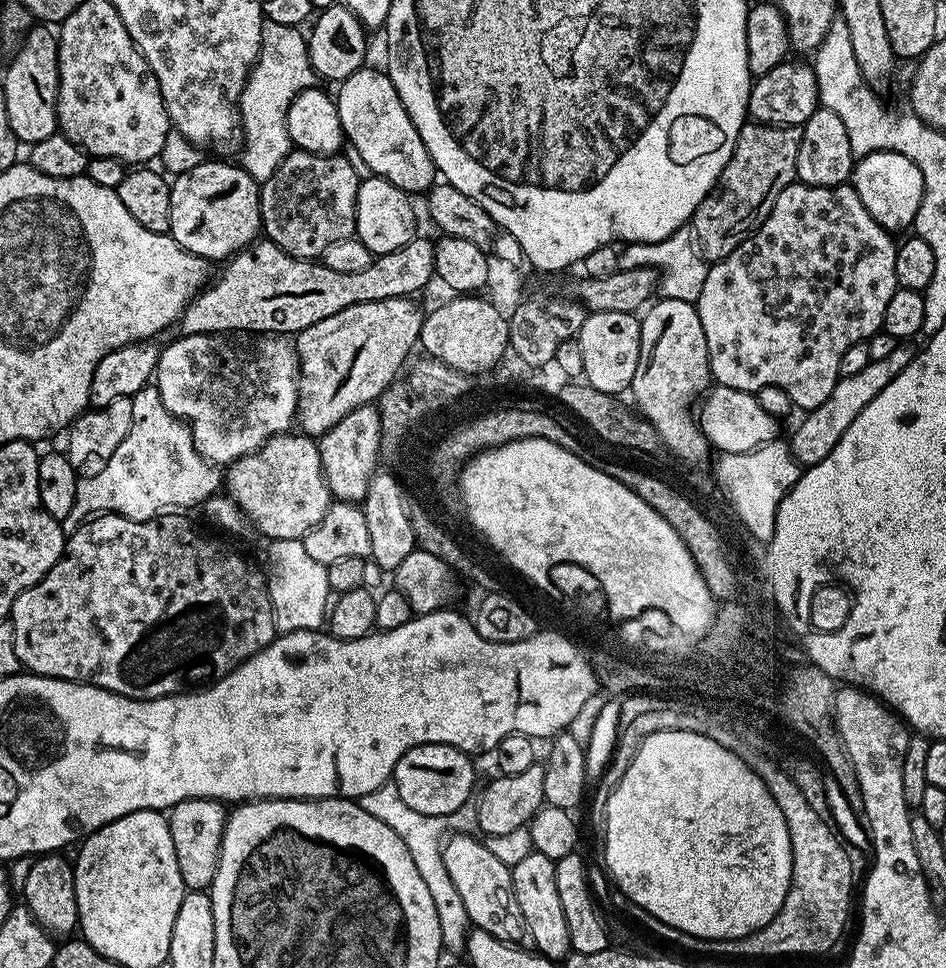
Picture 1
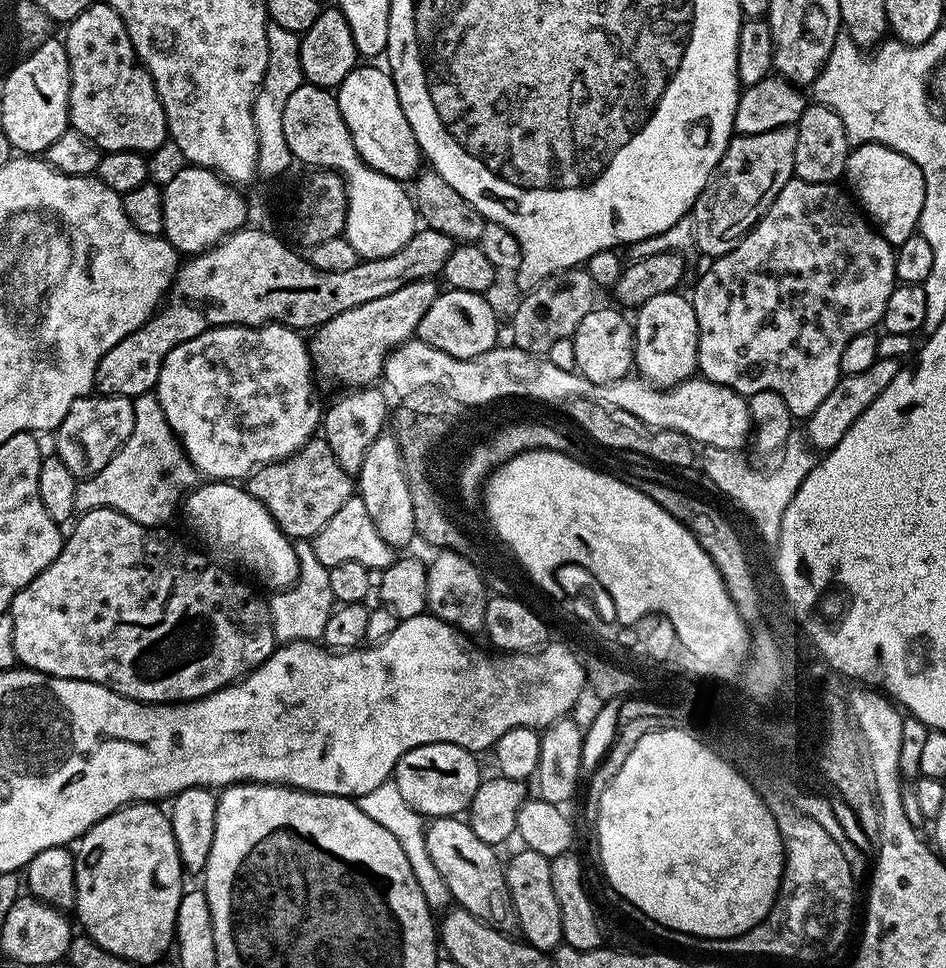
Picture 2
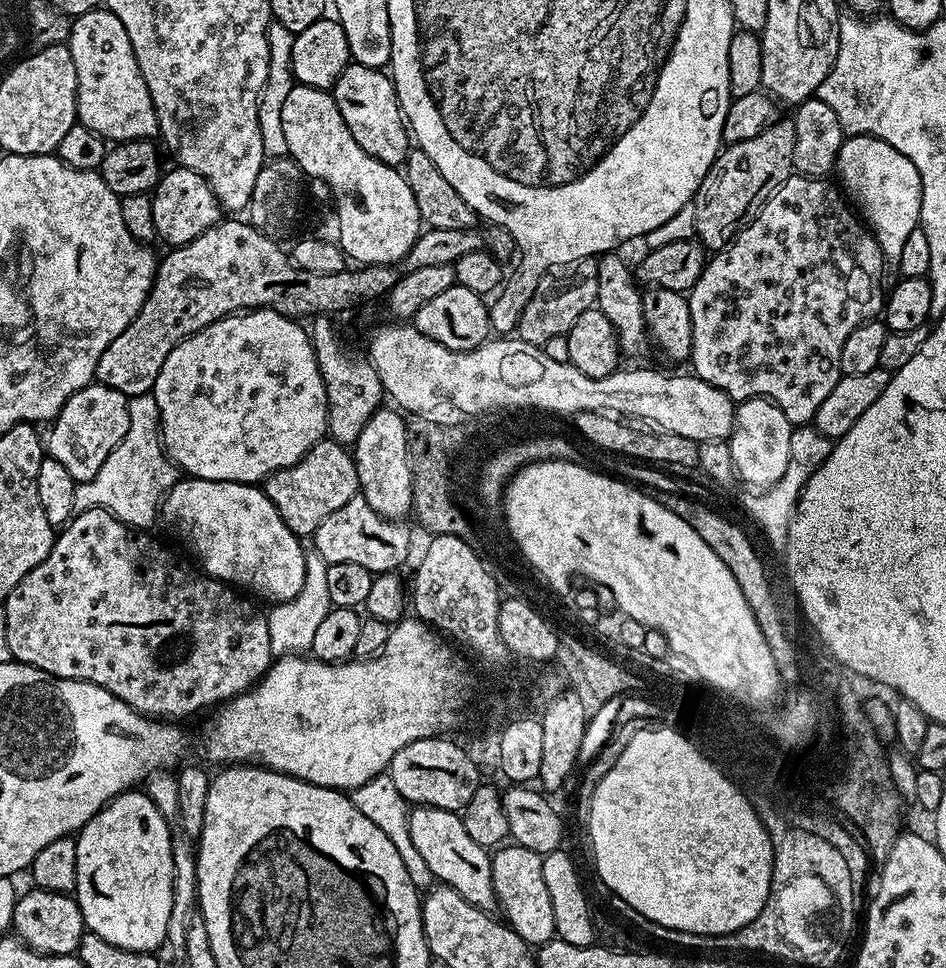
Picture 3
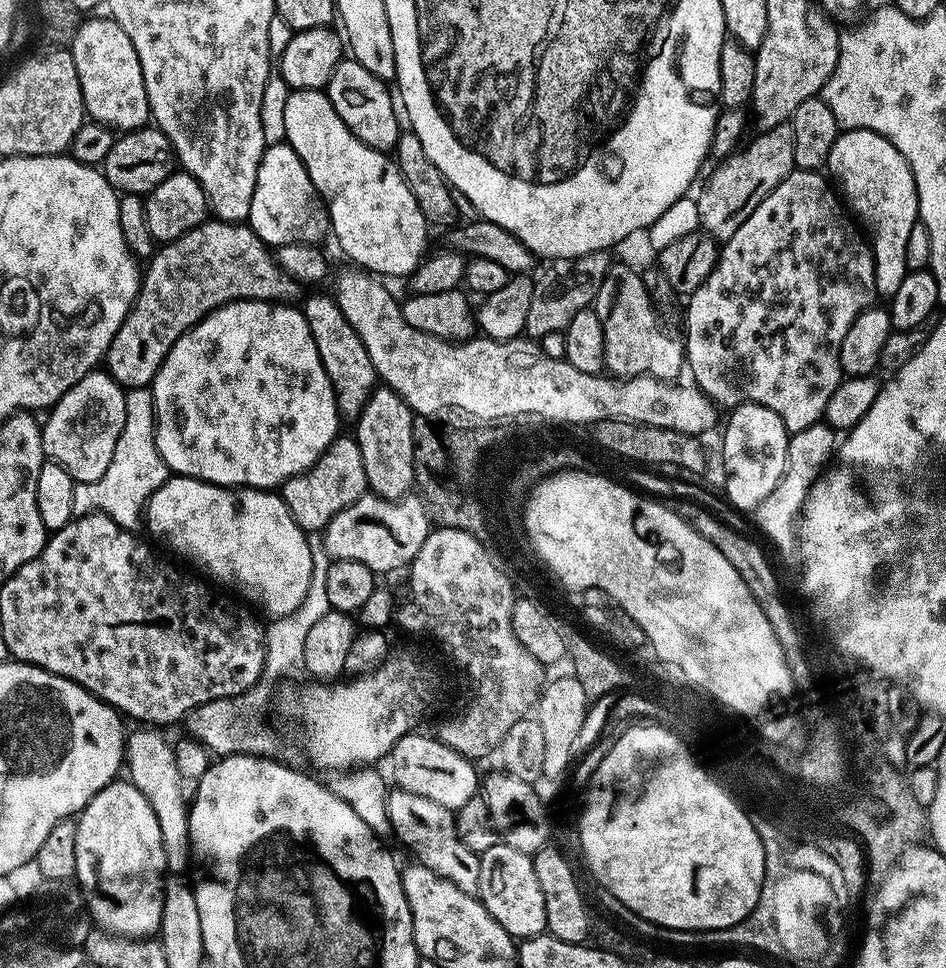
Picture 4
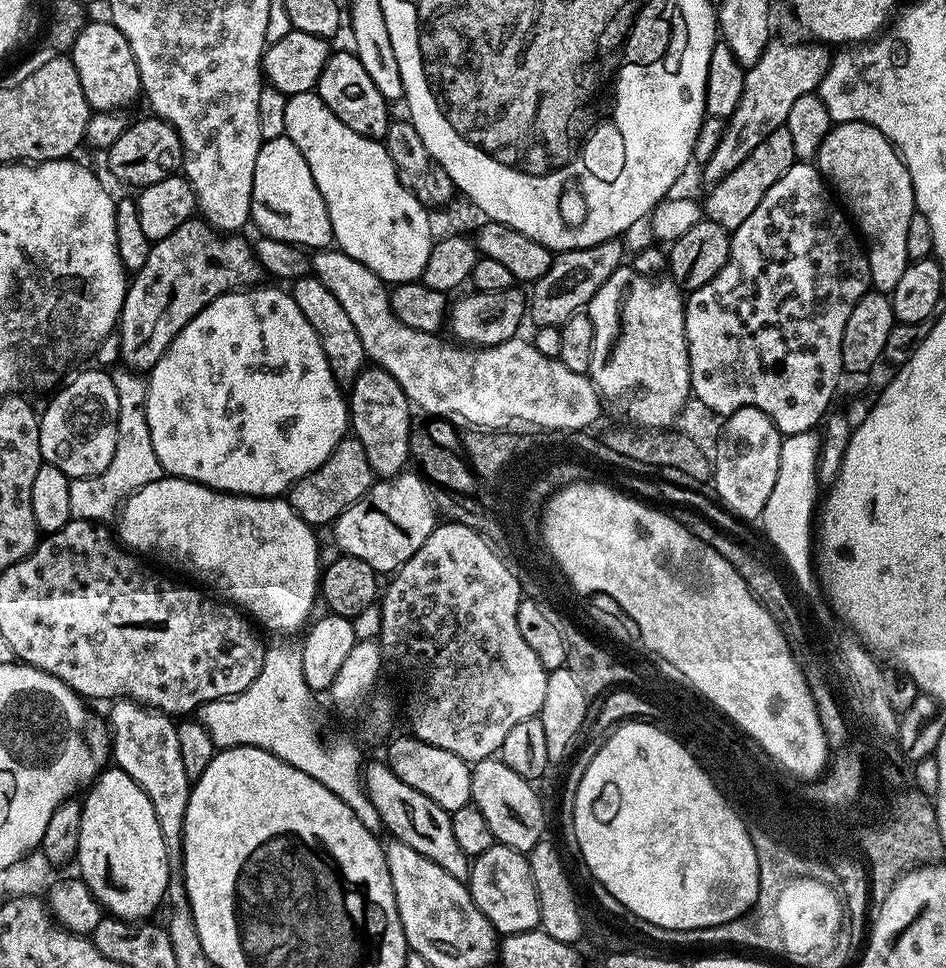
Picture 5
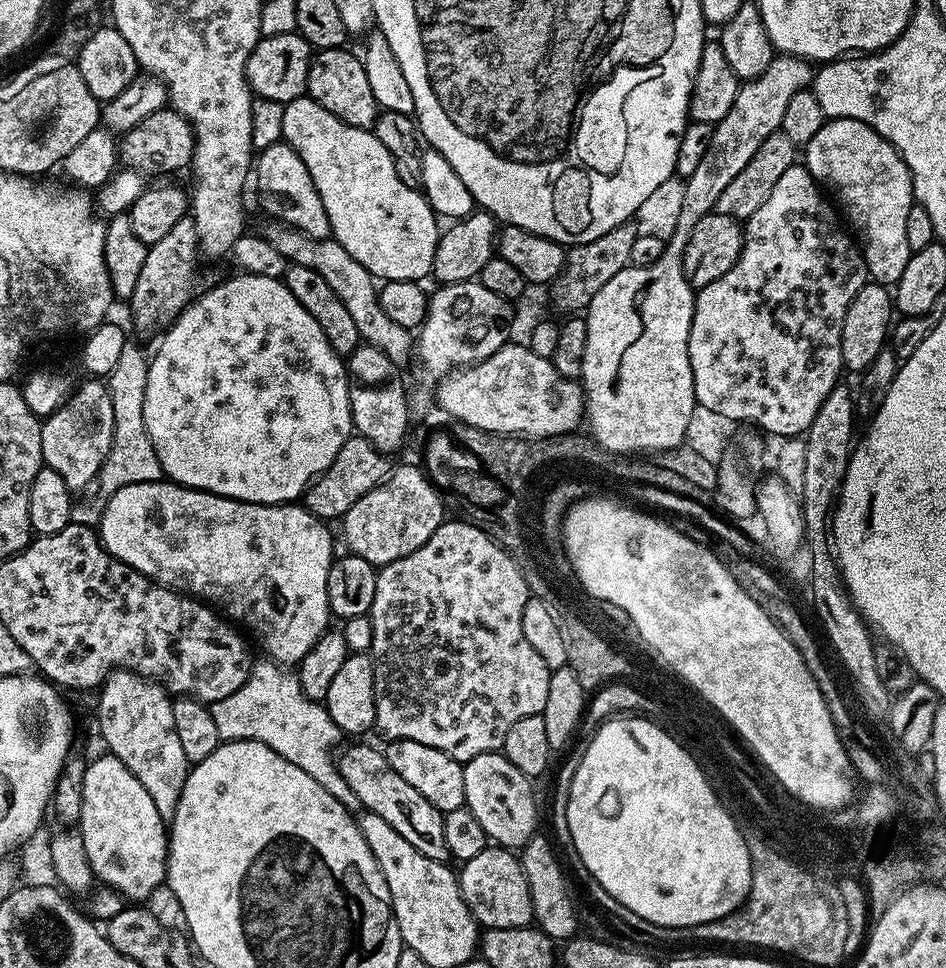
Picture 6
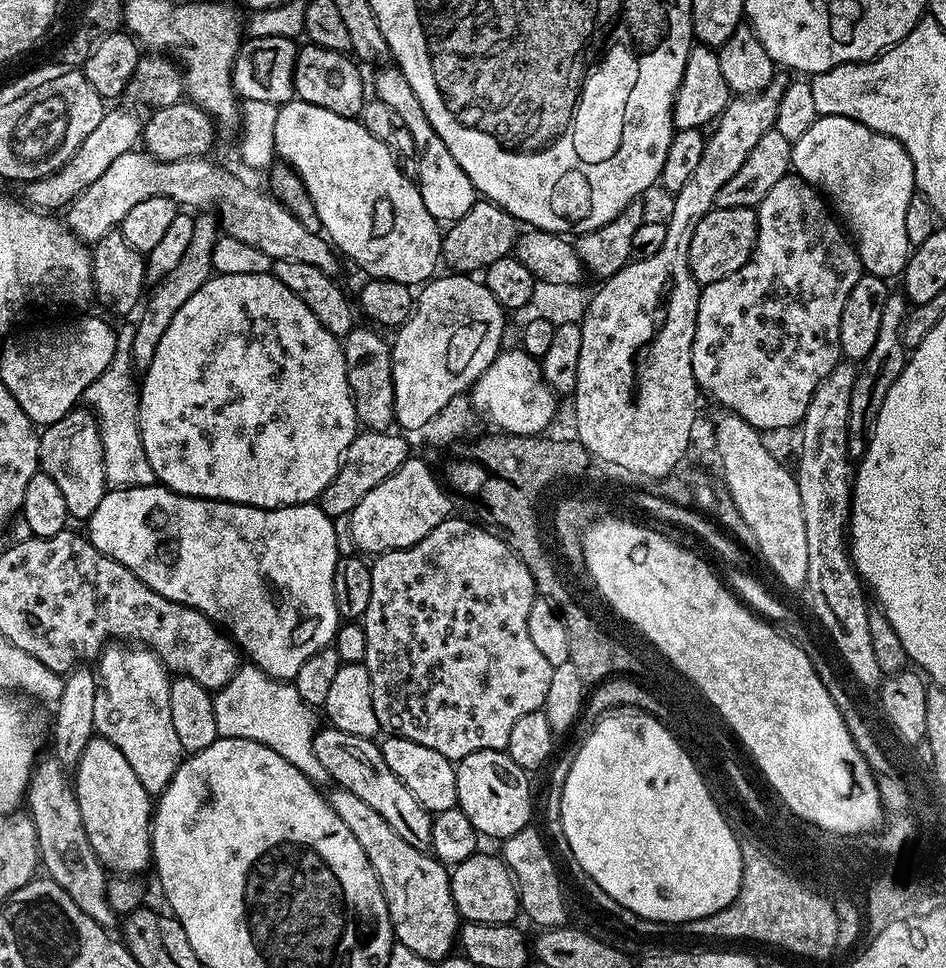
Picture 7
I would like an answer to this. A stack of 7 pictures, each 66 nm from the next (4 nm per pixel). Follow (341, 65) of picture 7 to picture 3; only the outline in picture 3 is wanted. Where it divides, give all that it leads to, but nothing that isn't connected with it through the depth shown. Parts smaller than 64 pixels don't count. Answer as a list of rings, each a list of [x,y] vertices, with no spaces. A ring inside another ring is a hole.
[[[349,62],[336,79],[331,94],[354,142],[358,142],[358,146],[362,146],[366,154],[378,158],[378,162],[393,166],[403,165],[407,161],[410,129],[400,111],[396,86],[387,71]]]

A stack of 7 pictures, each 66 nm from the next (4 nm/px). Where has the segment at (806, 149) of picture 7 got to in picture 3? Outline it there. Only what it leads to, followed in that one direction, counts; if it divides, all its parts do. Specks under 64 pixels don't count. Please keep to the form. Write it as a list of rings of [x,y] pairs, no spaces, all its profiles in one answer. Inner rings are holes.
[[[848,136],[840,147],[835,171],[840,172],[839,183],[847,199],[858,209],[863,223],[878,242],[885,261],[895,262],[902,255],[906,238],[920,227],[920,211],[924,205],[922,178],[914,162],[910,162],[906,154],[898,154],[894,146],[873,136]]]

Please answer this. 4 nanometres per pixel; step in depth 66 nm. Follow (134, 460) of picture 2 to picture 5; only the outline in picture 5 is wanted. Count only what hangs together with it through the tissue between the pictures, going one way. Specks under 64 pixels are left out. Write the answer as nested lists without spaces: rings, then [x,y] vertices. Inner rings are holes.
[[[125,368],[117,369],[111,375],[118,392],[118,438],[114,446],[114,458],[110,458],[110,466],[106,466],[102,474],[79,481],[78,492],[79,495],[81,492],[82,495],[89,496],[96,508],[116,510],[130,494],[161,479],[165,471],[158,462],[158,454],[154,454],[154,442],[150,442],[150,426],[146,422],[147,379],[139,371]]]

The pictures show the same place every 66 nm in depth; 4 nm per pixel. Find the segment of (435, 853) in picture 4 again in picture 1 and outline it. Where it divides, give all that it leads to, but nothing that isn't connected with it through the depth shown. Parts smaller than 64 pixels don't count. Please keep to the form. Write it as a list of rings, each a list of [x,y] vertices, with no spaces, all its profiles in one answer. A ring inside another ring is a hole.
[[[451,836],[442,844],[444,865],[446,874],[450,874],[450,880],[455,890],[458,890],[458,898],[462,898],[471,927],[486,930],[486,934],[494,934],[517,946],[531,945],[526,918],[522,918],[518,898],[514,898],[510,865],[502,862],[502,858],[494,858],[487,843],[482,840],[480,842],[472,836]]]

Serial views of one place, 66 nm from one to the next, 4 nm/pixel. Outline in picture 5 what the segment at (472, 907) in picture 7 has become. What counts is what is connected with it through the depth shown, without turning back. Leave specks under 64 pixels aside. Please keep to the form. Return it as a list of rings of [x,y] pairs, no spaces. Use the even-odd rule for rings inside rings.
[[[494,842],[490,850],[471,861],[466,881],[474,906],[496,927],[497,933],[509,936],[540,928],[538,890],[530,874],[528,857],[510,846]]]

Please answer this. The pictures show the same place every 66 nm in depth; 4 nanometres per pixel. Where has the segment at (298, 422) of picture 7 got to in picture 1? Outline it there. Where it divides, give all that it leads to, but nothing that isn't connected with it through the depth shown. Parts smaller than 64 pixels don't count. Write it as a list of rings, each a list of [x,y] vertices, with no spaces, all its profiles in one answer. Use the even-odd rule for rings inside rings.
[[[206,332],[189,336],[180,334],[177,337],[177,340],[170,341],[168,345],[165,343],[161,347],[154,373],[154,387],[162,394],[162,402],[166,406],[166,410],[170,410],[170,414],[174,414],[178,419],[184,421],[192,431],[194,446],[204,455],[204,459],[217,466],[227,466],[246,454],[258,452],[270,438],[285,435],[291,429],[288,427],[296,424],[296,403],[298,402],[296,382],[300,379],[300,359],[296,356],[291,339],[280,334],[209,334]]]

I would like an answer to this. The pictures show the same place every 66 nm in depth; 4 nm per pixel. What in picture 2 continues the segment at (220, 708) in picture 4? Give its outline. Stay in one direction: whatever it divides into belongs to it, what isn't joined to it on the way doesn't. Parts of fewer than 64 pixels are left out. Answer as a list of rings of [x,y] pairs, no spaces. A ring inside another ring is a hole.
[[[312,540],[295,541],[296,557],[300,563],[296,581],[290,588],[276,590],[268,600],[268,609],[272,615],[272,625],[277,641],[290,640],[319,641],[326,630],[326,618],[330,618],[334,601],[330,590],[330,574],[328,567],[318,558],[312,548]]]

